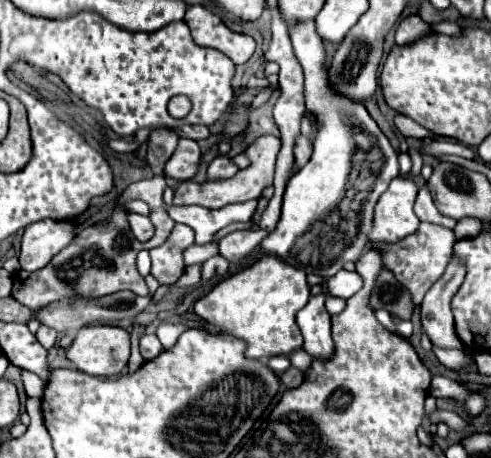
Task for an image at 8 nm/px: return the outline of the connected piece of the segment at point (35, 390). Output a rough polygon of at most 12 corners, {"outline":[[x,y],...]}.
{"outline":[[20,369],[28,397],[41,398],[45,383],[36,374]]}

